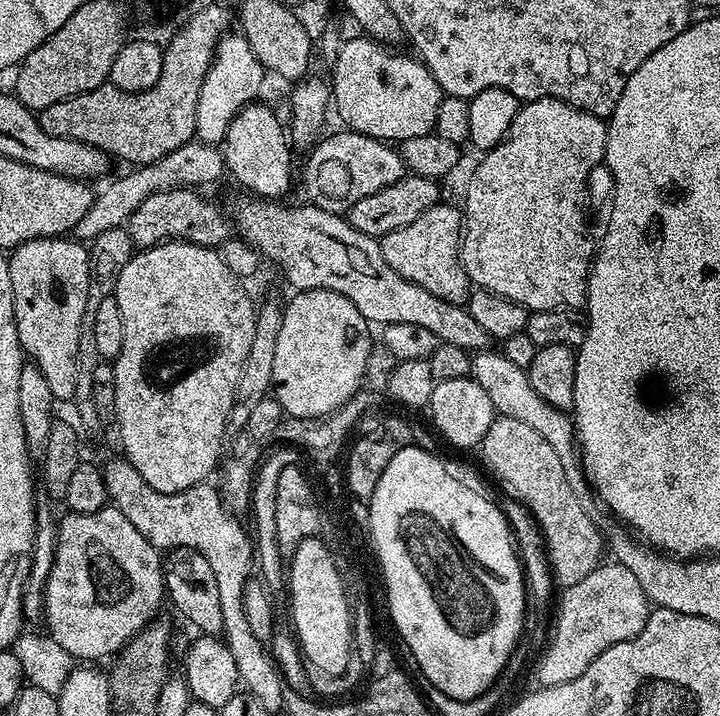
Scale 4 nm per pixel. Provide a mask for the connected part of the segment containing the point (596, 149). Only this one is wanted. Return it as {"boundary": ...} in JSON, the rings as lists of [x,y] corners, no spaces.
{"boundary":[[[547,96],[541,100],[529,100],[518,110],[510,130],[504,135],[501,144],[487,149],[484,156],[476,164],[472,177],[468,180],[468,193],[462,203],[462,235],[460,238],[460,261],[466,270],[469,281],[477,289],[485,292],[493,292],[502,298],[521,304],[529,313],[542,310],[576,310],[583,305],[588,298],[588,273],[594,259],[594,244],[588,241],[588,228],[584,225],[584,187],[588,184],[588,175],[604,164],[604,151],[608,141],[608,125],[603,119],[589,112],[578,110],[561,100],[555,100]]]}

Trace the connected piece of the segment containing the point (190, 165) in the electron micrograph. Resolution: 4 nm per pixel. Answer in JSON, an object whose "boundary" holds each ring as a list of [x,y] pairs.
{"boundary":[[[193,138],[187,144],[178,146],[178,150],[166,154],[156,163],[142,164],[133,167],[131,171],[129,176],[124,176],[121,180],[106,185],[101,192],[99,189],[95,193],[90,210],[86,210],[86,214],[74,229],[75,239],[90,242],[106,230],[125,227],[128,219],[134,214],[134,210],[138,210],[138,206],[142,206],[142,202],[150,198],[150,194],[175,188],[195,189],[200,186],[196,184],[212,184],[220,175],[222,177],[225,175],[226,169],[223,151],[217,145],[206,144],[203,140]]]}

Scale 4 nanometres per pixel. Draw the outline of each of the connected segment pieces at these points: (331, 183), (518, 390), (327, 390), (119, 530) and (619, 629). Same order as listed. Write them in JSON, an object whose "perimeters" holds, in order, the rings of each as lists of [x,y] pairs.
{"perimeters":[[[[339,130],[333,136],[325,135],[307,154],[308,161],[304,164],[304,192],[307,203],[318,206],[327,212],[335,212],[337,214],[347,213],[350,206],[354,206],[354,202],[358,202],[358,198],[366,198],[366,194],[374,194],[378,190],[382,190],[386,186],[390,186],[394,182],[401,180],[405,174],[404,157],[399,151],[396,152],[391,143],[375,140],[361,132],[353,132],[351,130]]],[[[485,350],[472,356],[471,379],[476,380],[478,386],[482,386],[482,390],[486,390],[490,402],[499,415],[506,418],[518,418],[518,422],[526,422],[526,426],[530,426],[530,430],[538,430],[538,434],[542,434],[542,438],[546,438],[546,442],[550,442],[550,450],[554,450],[554,454],[558,454],[558,462],[562,462],[564,477],[566,482],[570,482],[570,490],[574,494],[574,498],[578,498],[578,502],[584,509],[591,509],[592,500],[594,504],[594,489],[584,474],[580,450],[576,443],[576,426],[573,417],[567,411],[550,406],[550,402],[541,398],[538,390],[534,390],[534,386],[530,386],[527,371],[514,366],[514,362],[510,362],[510,358],[506,358],[503,351],[492,351]]],[[[315,288],[309,292],[297,291],[295,295],[292,301],[288,300],[283,305],[284,316],[274,351],[271,391],[287,415],[314,420],[336,412],[355,392],[361,391],[366,358],[370,358],[370,350],[374,347],[373,329],[368,320],[358,314],[358,306],[342,294]]],[[[106,506],[102,510],[94,510],[90,514],[68,512],[64,514],[61,520],[59,517],[56,524],[56,553],[52,558],[52,569],[48,575],[48,581],[43,586],[42,595],[44,597],[42,612],[46,620],[48,616],[46,632],[47,635],[52,637],[54,642],[58,642],[58,646],[80,662],[100,662],[96,660],[102,659],[103,656],[113,655],[112,657],[115,657],[137,632],[142,631],[146,625],[153,623],[157,619],[156,611],[159,610],[160,603],[165,603],[166,593],[164,590],[164,570],[161,553],[146,537],[138,534],[138,530],[134,530],[134,525],[130,523],[130,518],[126,518],[126,514],[122,514],[115,506]]],[[[601,563],[599,568],[586,574],[582,582],[563,589],[564,597],[559,597],[550,639],[534,668],[543,687],[578,678],[578,674],[582,674],[582,670],[602,654],[602,650],[610,650],[610,646],[634,638],[646,626],[650,611],[648,595],[626,566],[611,563]]]]}

